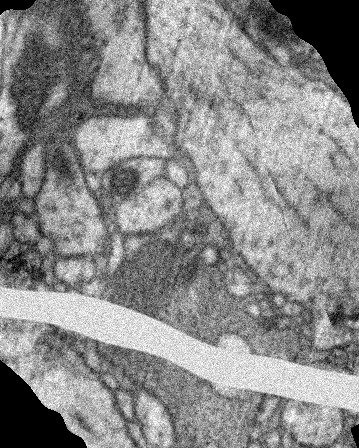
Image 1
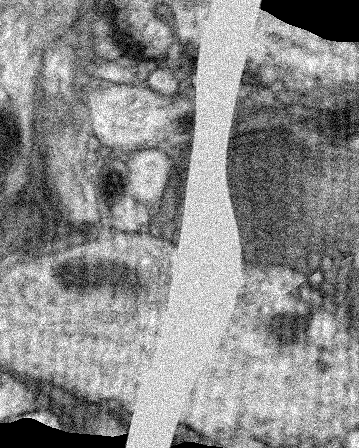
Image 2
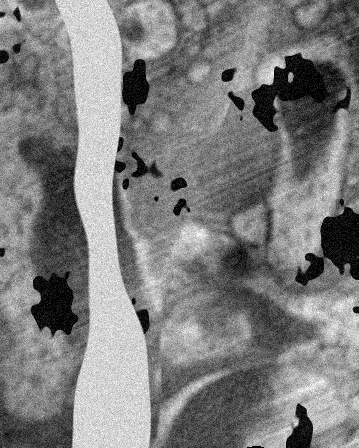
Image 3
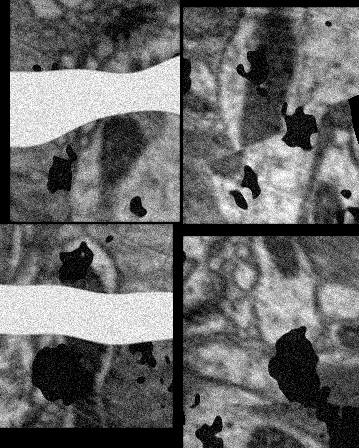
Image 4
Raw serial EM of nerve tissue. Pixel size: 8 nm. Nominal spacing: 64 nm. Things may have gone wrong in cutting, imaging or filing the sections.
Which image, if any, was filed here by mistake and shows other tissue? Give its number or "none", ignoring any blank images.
none

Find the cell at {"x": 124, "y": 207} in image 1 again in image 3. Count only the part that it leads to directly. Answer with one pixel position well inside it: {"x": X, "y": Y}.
{"x": 251, "y": 226}

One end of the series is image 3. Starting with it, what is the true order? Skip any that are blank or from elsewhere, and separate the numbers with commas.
3, 4, 2, 1

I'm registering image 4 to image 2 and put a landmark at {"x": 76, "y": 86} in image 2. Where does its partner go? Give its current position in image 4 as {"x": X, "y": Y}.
{"x": 254, "y": 354}

